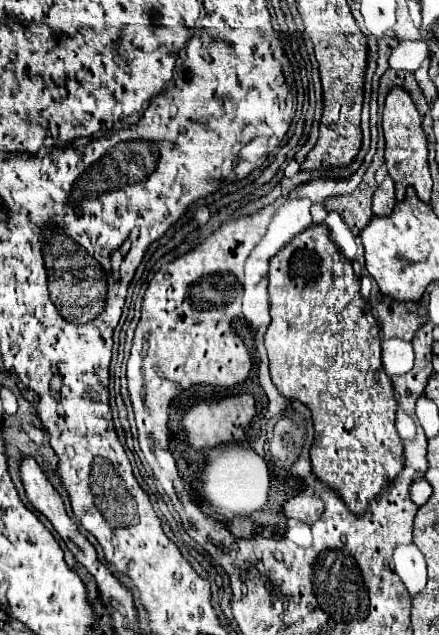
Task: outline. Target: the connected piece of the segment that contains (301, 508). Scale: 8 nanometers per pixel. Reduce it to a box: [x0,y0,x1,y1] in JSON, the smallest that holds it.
[283,492,323,526]

